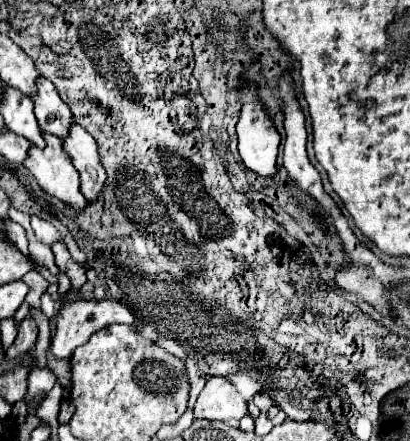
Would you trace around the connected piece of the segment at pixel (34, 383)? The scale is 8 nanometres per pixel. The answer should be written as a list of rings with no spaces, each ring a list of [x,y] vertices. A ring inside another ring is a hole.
[[[33,369],[29,375],[29,391],[25,395],[25,399],[33,399],[37,393],[49,393],[51,387],[55,385],[57,377],[53,375],[51,369]]]

